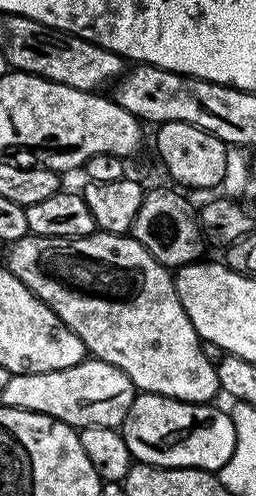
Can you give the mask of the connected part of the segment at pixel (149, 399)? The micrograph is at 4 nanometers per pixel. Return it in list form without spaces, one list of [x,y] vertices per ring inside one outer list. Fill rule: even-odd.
[[[137,394],[122,424],[122,434],[133,460],[155,467],[197,467],[219,473],[234,453],[234,421],[216,405],[184,403],[165,395]]]

